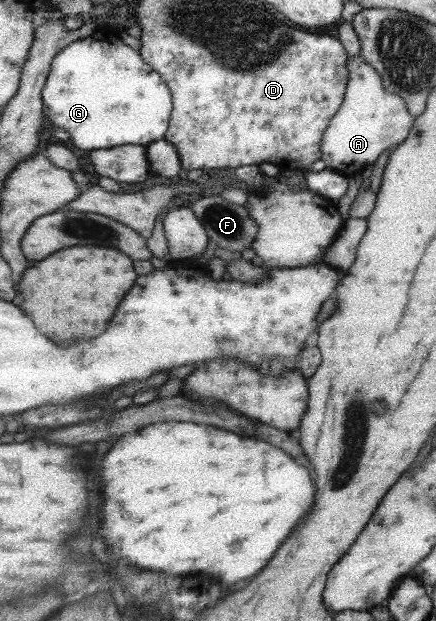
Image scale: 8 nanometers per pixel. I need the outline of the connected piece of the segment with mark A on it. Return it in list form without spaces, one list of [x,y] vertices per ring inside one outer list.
[[[347,56],[347,88],[343,103],[324,131],[320,147],[320,159],[326,168],[345,176],[360,172],[366,165],[373,164],[388,147],[397,147],[406,139],[412,119],[399,95],[383,87],[380,75],[362,56]]]

